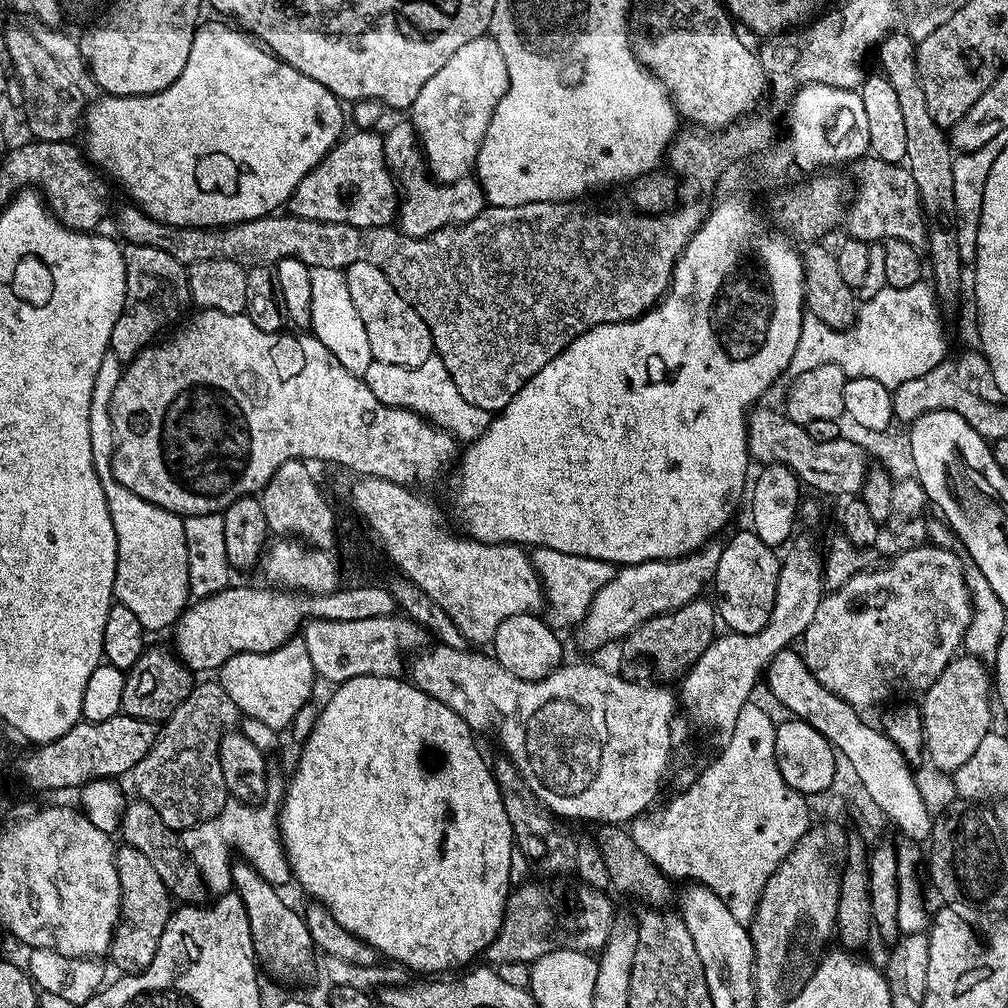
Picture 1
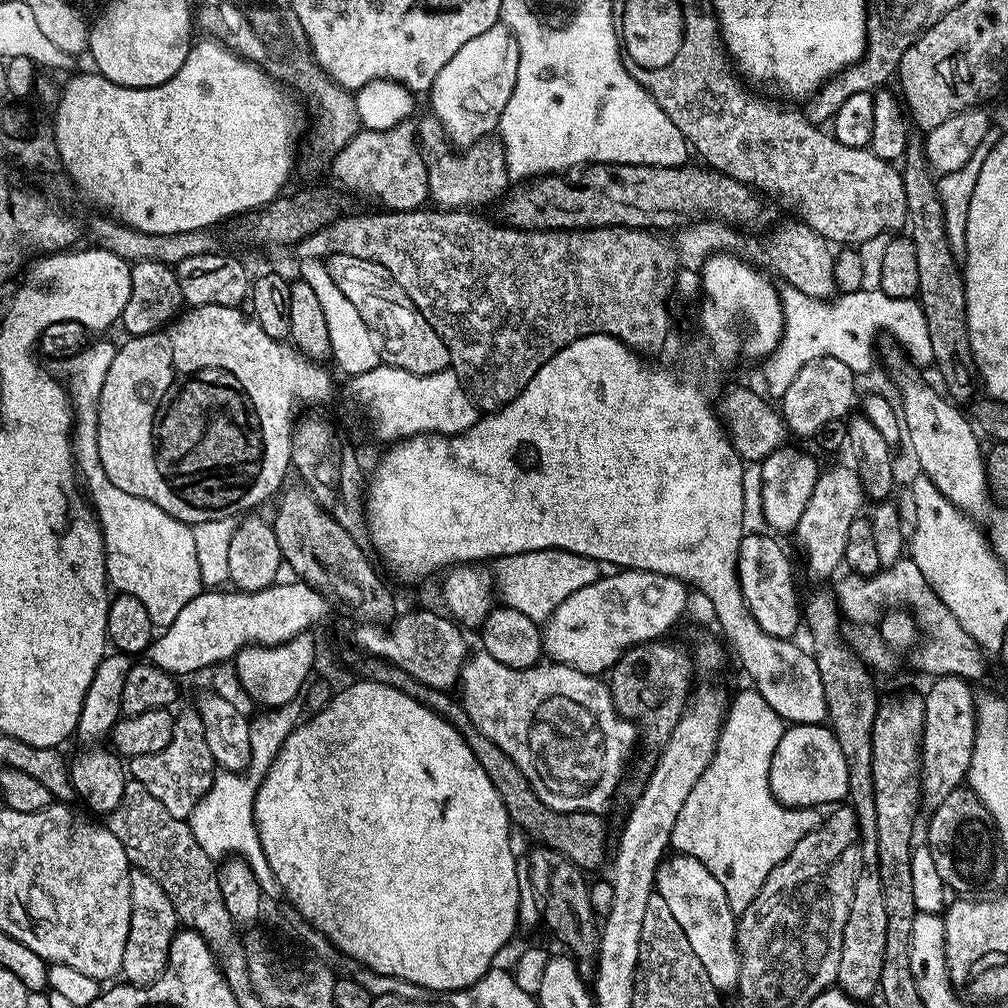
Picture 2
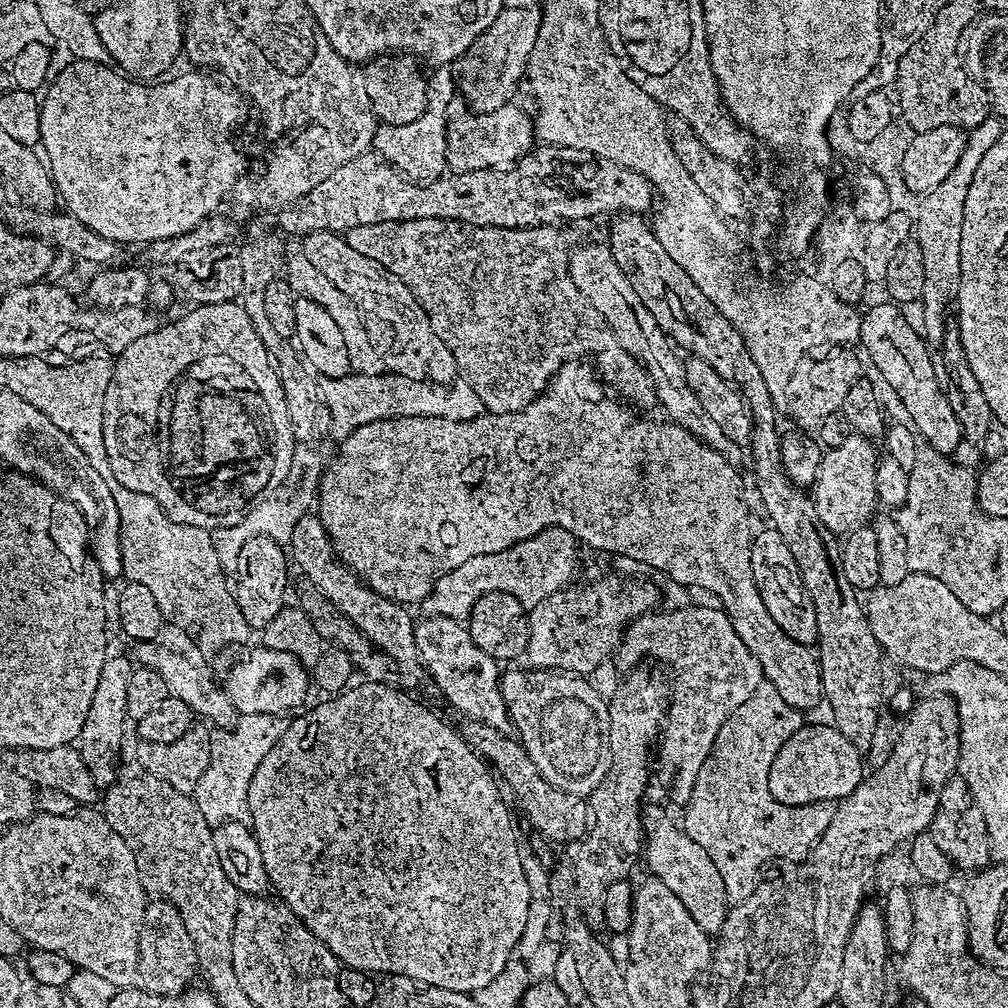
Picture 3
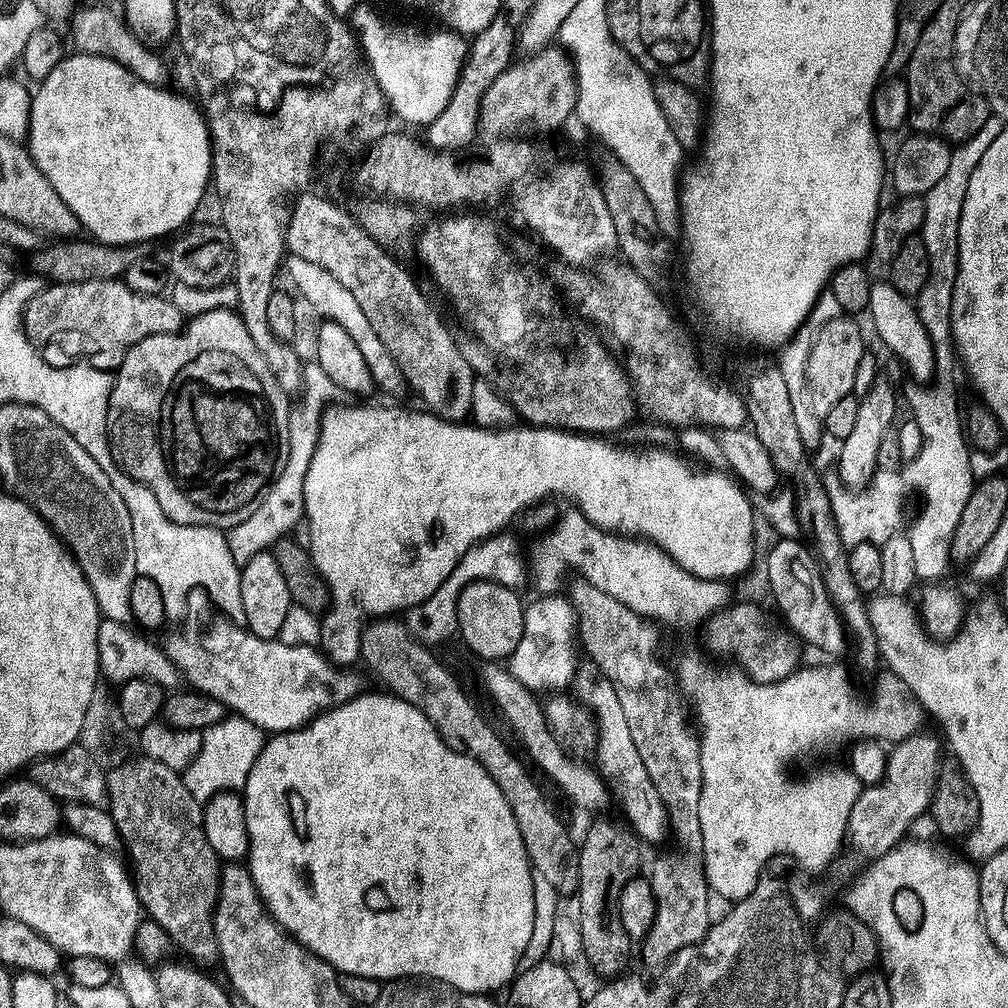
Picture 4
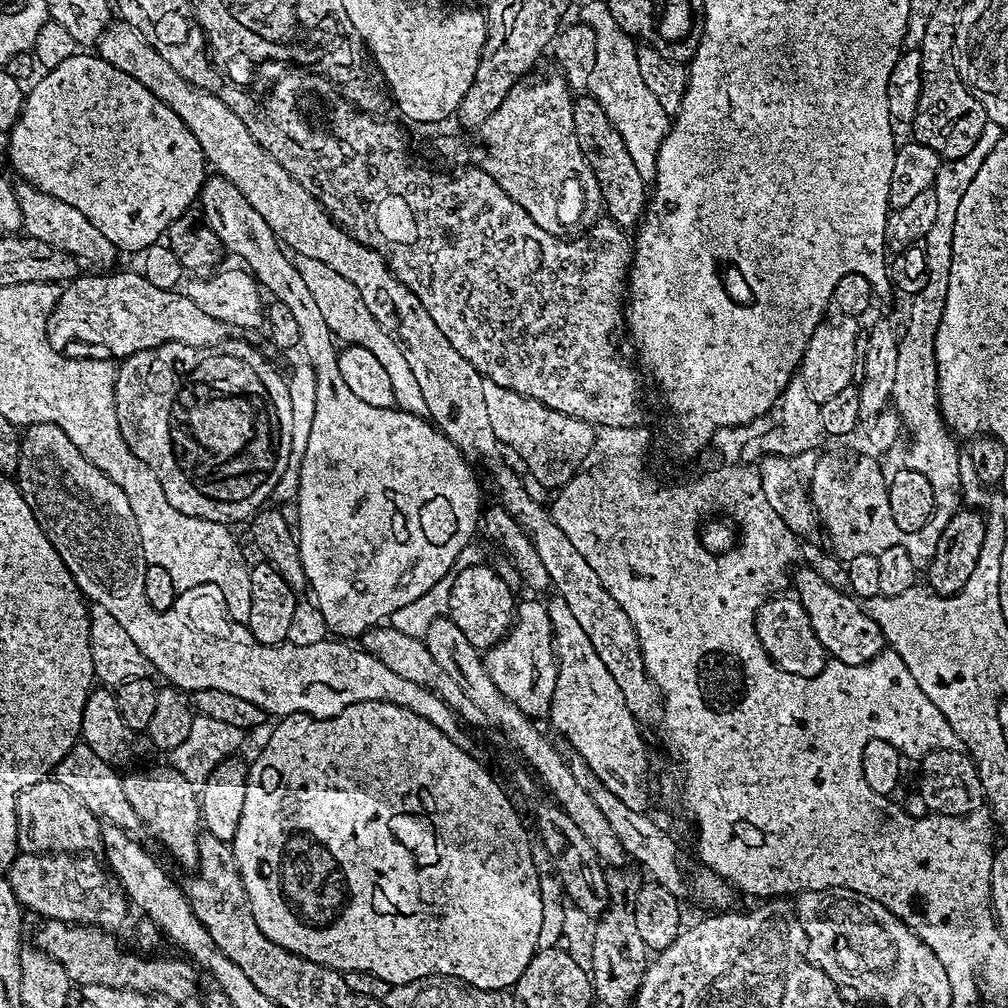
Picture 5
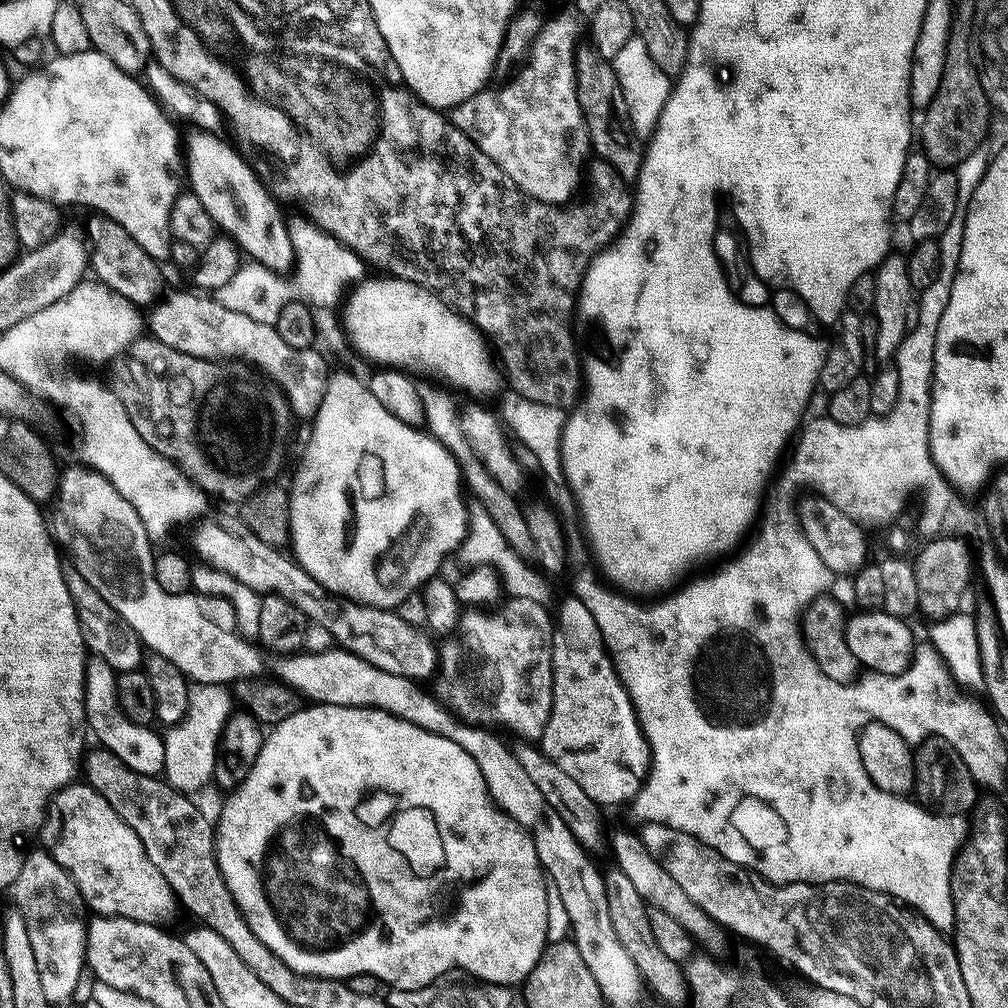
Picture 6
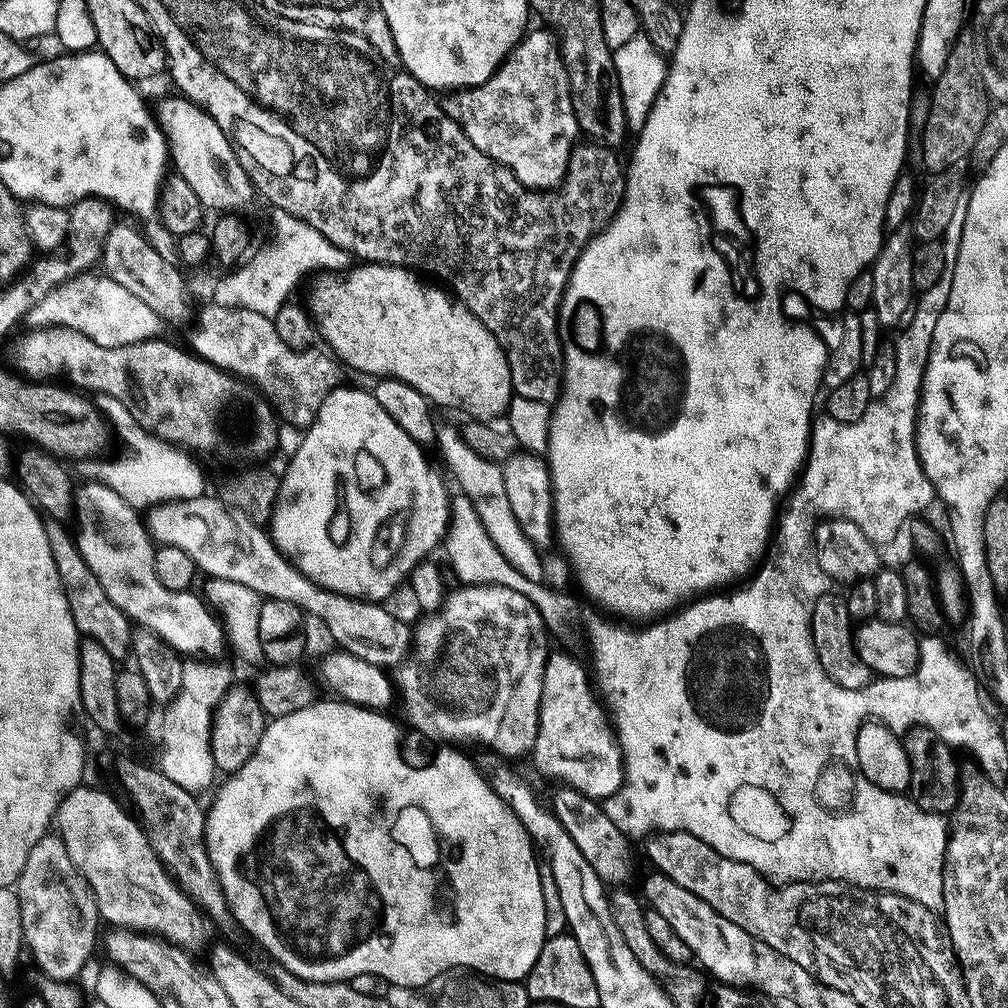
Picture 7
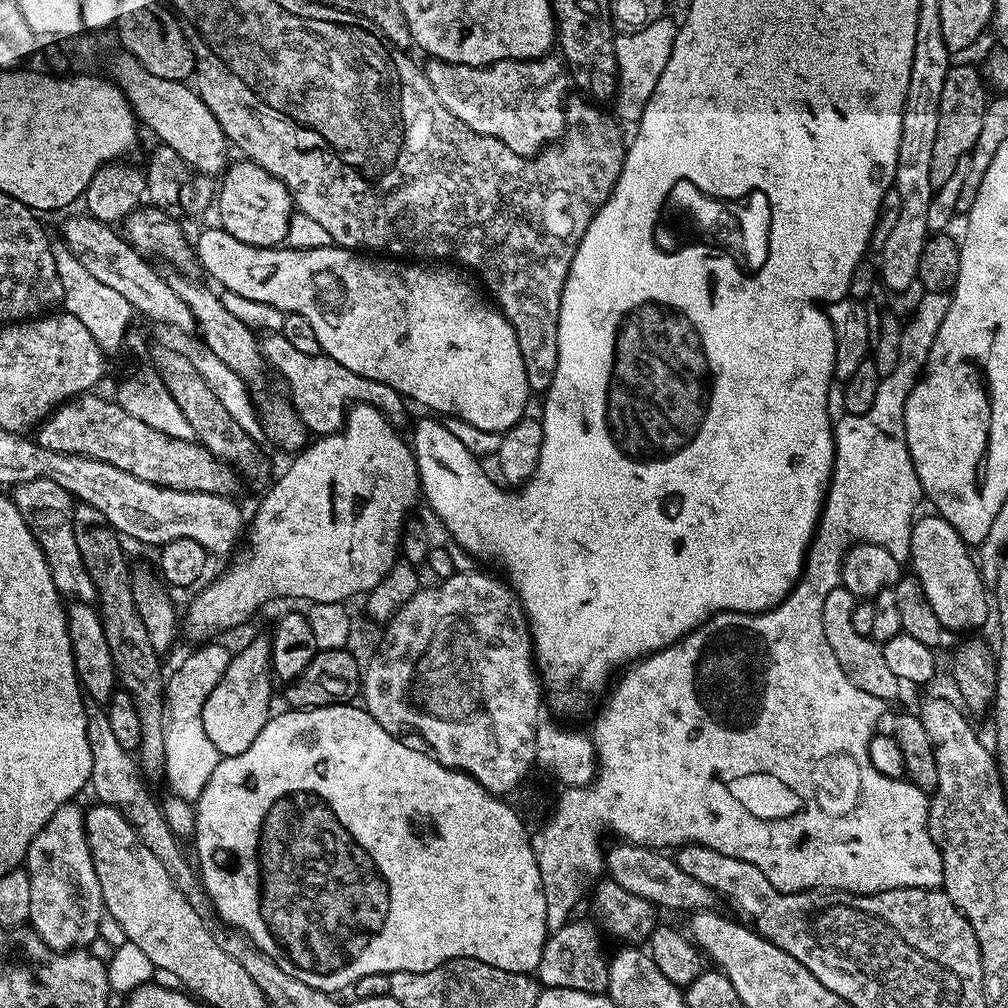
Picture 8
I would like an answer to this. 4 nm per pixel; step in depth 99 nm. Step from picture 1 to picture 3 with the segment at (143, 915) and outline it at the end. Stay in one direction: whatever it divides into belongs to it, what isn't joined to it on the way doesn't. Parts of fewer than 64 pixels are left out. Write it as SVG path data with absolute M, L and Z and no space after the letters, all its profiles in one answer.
M159 898L149 899L140 920L135 987L151 996L174 996L185 991L197 976L195 952L190 936L186 934L186 926L182 926L182 918L172 904Z

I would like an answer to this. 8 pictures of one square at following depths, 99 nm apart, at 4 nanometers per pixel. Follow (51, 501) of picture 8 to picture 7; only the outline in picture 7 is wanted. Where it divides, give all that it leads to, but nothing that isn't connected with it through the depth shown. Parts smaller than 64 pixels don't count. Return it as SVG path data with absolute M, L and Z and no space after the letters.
M52 518L44 525L46 534L50 538L52 547L52 557L58 566L58 578L62 582L62 590L66 594L66 602L70 606L70 614L76 623L76 630L83 637L92 639L110 654L112 659L123 662L129 659L132 650L133 625L110 598L106 598L106 590L102 590L102 582L94 578L94 570L86 566L82 554L78 550L73 533L64 529L65 525L61 521Z

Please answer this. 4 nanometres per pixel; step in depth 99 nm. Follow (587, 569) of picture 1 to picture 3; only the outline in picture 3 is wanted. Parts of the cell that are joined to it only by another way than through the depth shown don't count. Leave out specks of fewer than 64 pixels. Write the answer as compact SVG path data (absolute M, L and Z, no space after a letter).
M547 528L530 538L519 540L506 550L498 550L498 554L478 554L478 558L469 558L468 561L462 562L458 570L450 570L450 574L442 574L442 578L438 578L438 582L432 588L432 593L420 601L419 611L424 611L425 617L441 616L464 622L468 620L475 603L483 595L492 594L495 591L510 594L521 603L524 609L531 610L534 606L538 606L538 602L546 602L550 594L563 592L573 583L572 575L576 572L576 548L578 549L578 541L575 536L561 528Z

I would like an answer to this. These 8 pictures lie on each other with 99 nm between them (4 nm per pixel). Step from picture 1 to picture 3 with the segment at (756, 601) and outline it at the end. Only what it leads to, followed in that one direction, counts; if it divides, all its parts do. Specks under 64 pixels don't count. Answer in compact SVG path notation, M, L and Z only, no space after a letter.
M771 526L765 528L765 532L755 533L752 542L752 569L758 594L762 594L762 602L766 602L766 610L770 610L774 622L778 622L778 626L782 626L782 630L790 634L790 638L794 638L799 644L815 645L819 637L818 618L814 602L804 589L798 562L794 562L794 554L782 540L782 534L778 534Z

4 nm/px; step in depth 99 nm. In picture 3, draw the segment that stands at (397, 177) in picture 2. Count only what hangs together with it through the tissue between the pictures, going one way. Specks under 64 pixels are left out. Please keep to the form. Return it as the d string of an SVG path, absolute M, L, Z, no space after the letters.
M444 66L437 67L436 72L426 84L428 101L422 110L422 114L418 114L418 118L414 118L414 122L409 124L386 124L381 123L377 127L374 138L372 139L372 148L378 153L381 160L387 160L389 164L393 164L399 172L403 172L409 178L415 178L420 182L427 182L437 176L443 176L446 172L448 163L448 130L446 127L446 117L448 115L448 106L452 103L458 92L458 84L448 73L449 69Z

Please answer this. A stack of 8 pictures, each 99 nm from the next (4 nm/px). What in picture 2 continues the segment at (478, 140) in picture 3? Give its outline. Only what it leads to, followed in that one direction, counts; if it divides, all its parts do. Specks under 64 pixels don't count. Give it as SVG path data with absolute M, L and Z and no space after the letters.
M428 118L424 125L419 125L418 138L427 159L434 165L434 175L428 181L428 194L437 209L480 210L483 204L496 199L499 201L505 195L504 187L509 187L510 181L508 169L504 166L503 147L473 146L456 154L460 156L452 156L453 145L444 135L444 128L434 118Z

